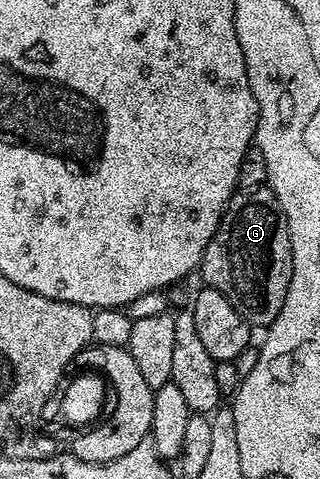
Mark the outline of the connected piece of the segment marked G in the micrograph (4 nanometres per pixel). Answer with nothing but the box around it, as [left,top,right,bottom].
[199,187,293,327]

